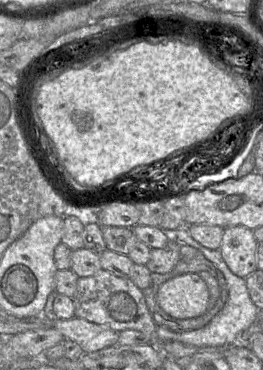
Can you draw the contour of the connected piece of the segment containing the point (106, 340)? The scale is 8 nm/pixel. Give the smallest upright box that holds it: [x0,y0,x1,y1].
[53,317,119,353]

